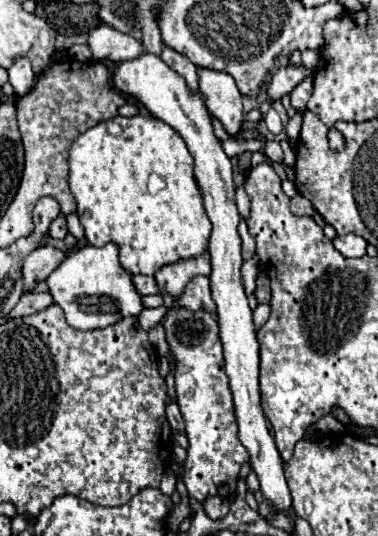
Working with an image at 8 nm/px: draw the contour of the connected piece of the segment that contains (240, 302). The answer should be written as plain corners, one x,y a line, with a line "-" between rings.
140,54
138,58
124,60
116,64
112,72
112,82
118,92
124,96
132,96
138,104
142,104
154,118
170,124
186,142
190,154
194,156
194,176
200,186
206,214
212,222
212,234
208,252
212,258
212,274
210,286
212,296
218,306
218,324
220,324
220,340
224,346
226,358
226,374
230,378
230,390
234,396
238,436
242,446
250,454
250,466
260,480
260,488
264,498
270,502
270,510
274,514
288,514
292,508
292,496
284,478
282,458
274,444
274,438
268,434
266,418
260,408
260,388
258,388
258,340
252,324
252,310
248,306
248,298
240,284
240,236
238,236
238,210
234,202
234,184
232,184
232,164
226,152
222,150
222,142
216,138
212,128
212,114
206,108
204,96
200,90
192,92
186,80
172,70
160,56
156,54

